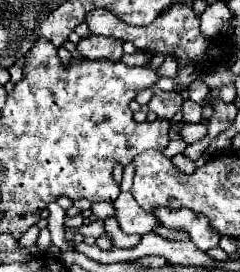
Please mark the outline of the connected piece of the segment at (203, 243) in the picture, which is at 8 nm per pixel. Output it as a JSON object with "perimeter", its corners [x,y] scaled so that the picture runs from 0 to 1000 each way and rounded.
{"perimeter":[[[696,761],[646,768],[663,813],[704,842],[771,842],[796,871],[796,886],[838,915],[871,923],[913,901],[913,857],[846,805],[846,790],[813,790],[804,776],[696,776]]]}

